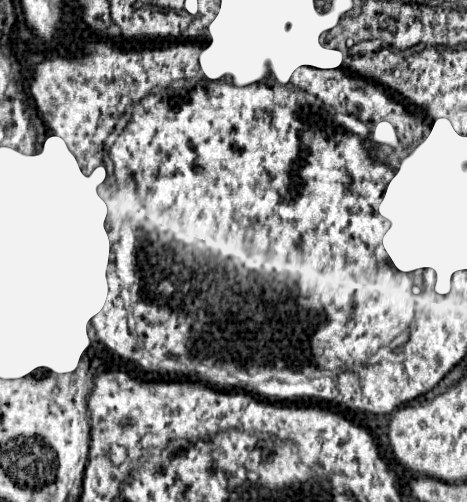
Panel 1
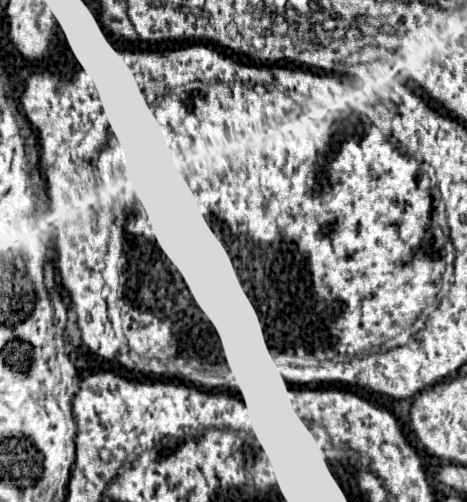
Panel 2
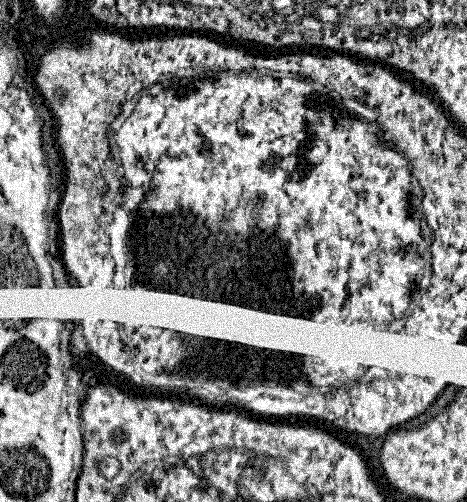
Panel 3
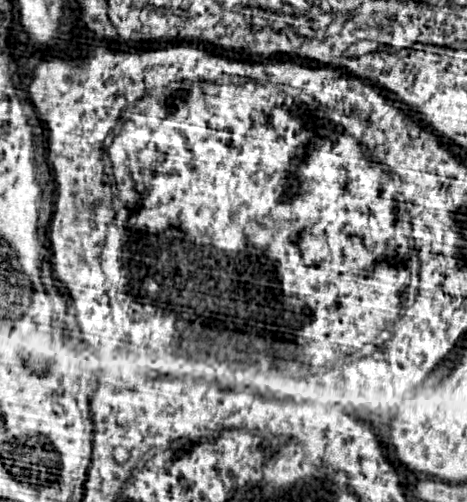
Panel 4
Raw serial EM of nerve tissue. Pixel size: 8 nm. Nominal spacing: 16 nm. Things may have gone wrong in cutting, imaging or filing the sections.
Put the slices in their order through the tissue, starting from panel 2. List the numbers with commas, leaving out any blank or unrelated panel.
2, 4, 1, 3

